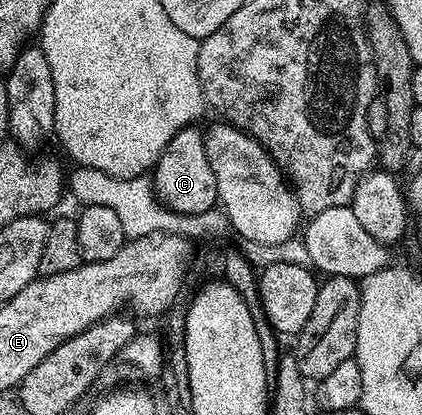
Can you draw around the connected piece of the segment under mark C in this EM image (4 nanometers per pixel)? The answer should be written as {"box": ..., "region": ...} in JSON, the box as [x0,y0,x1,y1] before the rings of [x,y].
{"box":[152,126,217,216],"region":[[[190,126],[179,130],[171,142],[167,142],[164,154],[157,160],[157,167],[152,169],[153,188],[161,202],[173,212],[194,216],[214,211],[217,199],[215,170],[207,160],[205,134],[200,127]]]}

